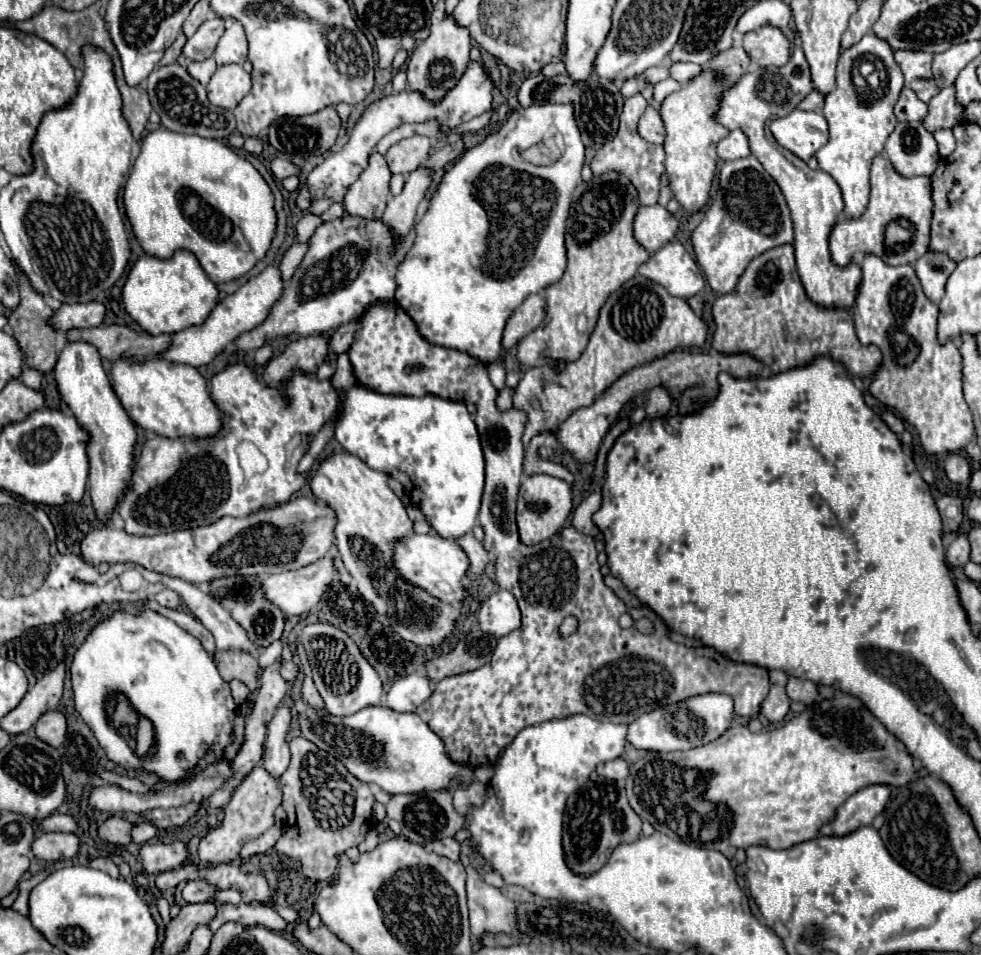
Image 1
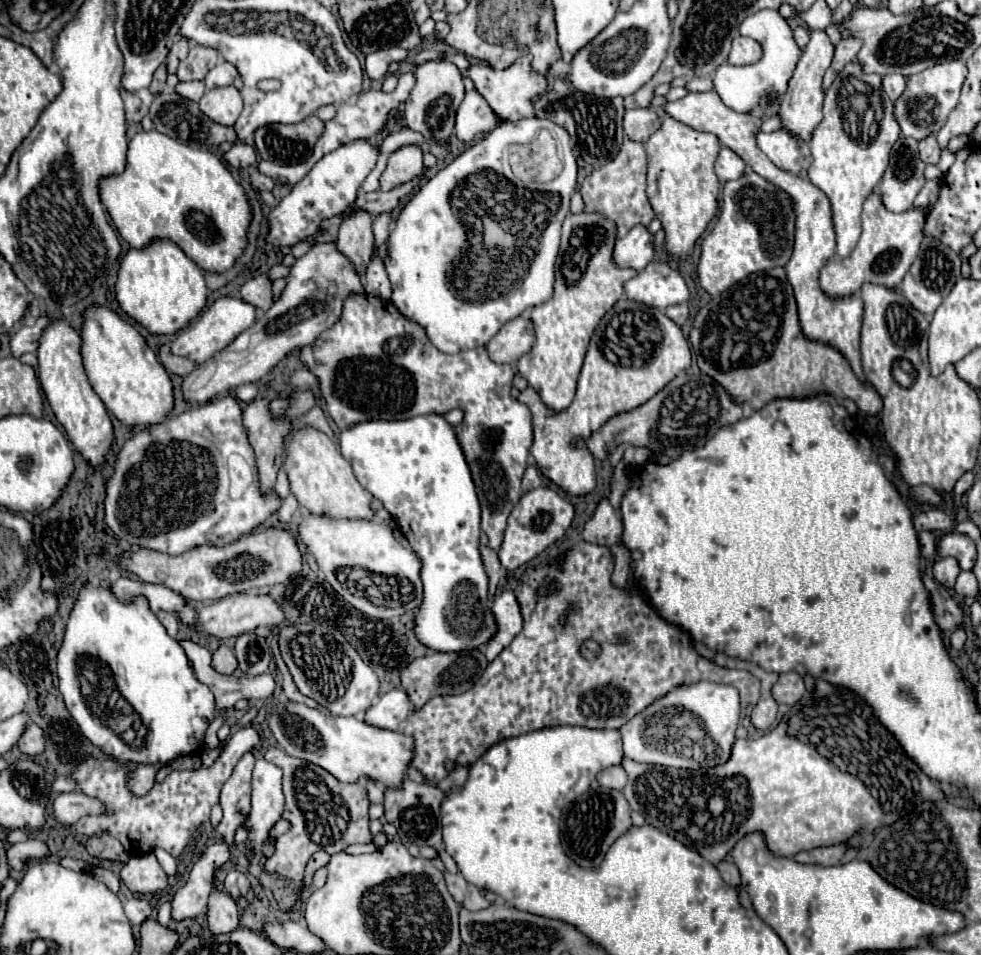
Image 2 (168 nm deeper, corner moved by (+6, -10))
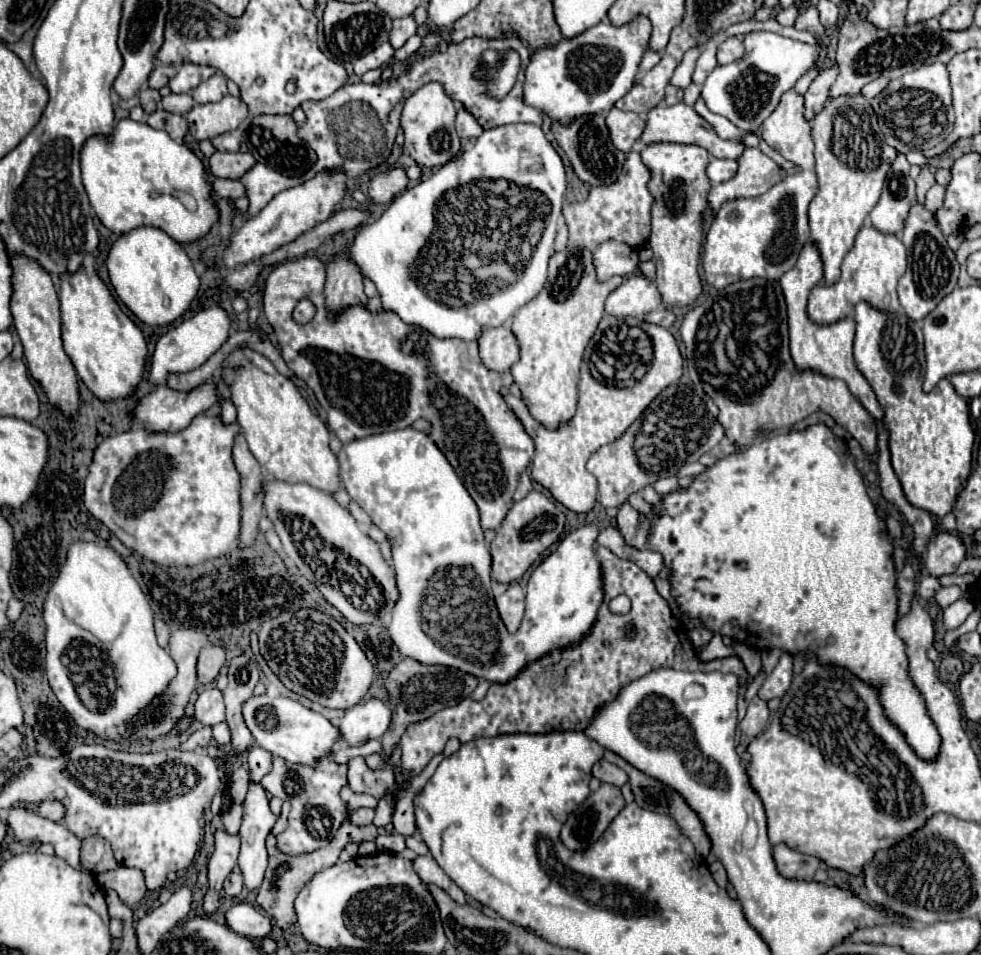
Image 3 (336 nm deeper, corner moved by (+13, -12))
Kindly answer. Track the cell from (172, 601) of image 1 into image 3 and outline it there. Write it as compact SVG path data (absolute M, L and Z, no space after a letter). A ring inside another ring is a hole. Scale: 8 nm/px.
M155 619L155 633L157 633L157 641L159 641L159 645L161 647L167 647L167 643L169 643L169 627L165 625L165 621L163 619Z

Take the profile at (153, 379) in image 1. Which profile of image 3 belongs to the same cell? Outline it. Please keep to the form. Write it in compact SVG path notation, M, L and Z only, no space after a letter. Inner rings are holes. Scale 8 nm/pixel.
M83 269L63 277L59 283L63 347L75 365L79 379L101 401L119 401L135 393L143 379L147 361L147 343L139 327L121 311L99 275L87 275Z

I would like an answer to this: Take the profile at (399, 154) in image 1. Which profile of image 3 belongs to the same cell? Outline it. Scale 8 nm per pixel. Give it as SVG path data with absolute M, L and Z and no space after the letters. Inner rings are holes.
M393 167L385 173L377 173L369 183L369 197L373 203L389 203L395 195L407 189L409 177L407 171L401 167Z

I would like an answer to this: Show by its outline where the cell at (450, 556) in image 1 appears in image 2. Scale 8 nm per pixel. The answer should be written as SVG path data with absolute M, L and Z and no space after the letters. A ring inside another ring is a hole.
M308 513L298 523L298 543L314 555L322 577L354 609L372 619L392 619L412 611L422 601L420 559L412 549L404 549L392 531L368 519L332 519Z

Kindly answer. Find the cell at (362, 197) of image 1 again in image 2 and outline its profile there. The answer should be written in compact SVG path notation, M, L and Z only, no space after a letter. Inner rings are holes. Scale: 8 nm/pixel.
M366 211L348 213L340 225L336 247L344 257L350 259L358 275L366 273L366 265L370 263L372 255L372 245L372 215Z

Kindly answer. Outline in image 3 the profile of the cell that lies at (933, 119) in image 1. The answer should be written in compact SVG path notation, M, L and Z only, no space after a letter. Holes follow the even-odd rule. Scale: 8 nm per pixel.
M921 165L921 173L917 177L917 201L925 201L925 193L931 185L935 185L935 175L929 165Z

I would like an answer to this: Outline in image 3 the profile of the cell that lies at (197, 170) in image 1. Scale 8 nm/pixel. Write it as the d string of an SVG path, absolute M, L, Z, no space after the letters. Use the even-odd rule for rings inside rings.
M123 119L115 125L113 137L103 139L103 137L91 137L81 151L81 175L83 175L83 185L87 191L87 197L91 201L91 207L95 209L97 217L101 223L113 231L115 235L129 233L131 229L137 227L157 227L165 231L171 239L175 239L179 245L195 243L209 235L211 227L219 219L219 209L217 209L217 199L213 195L211 179L207 175L207 169L203 161L187 147L175 143L167 133L151 129L147 123L137 123L133 119ZM175 191L189 193L197 207L195 211L189 211L177 197Z

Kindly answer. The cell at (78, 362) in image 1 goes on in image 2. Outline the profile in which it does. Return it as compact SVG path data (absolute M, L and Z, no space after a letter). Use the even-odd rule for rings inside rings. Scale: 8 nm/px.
M52 319L42 331L38 341L38 379L56 419L64 425L74 447L94 467L98 467L104 463L106 451L112 445L112 423L102 399L96 395L96 391L88 383L88 377L82 365L80 345L82 345L82 339L78 331L74 331L64 319Z

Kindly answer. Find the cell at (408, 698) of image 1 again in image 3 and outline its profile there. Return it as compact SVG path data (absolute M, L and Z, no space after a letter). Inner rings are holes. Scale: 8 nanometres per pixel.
M367 699L345 711L339 721L341 739L349 745L363 745L369 739L381 739L391 723L393 711L381 699Z

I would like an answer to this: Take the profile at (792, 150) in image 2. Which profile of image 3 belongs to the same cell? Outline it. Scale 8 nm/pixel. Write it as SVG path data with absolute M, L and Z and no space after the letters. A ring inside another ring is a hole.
M749 147L739 157L735 177L715 185L709 193L709 211L717 211L725 201L737 197L757 197L785 179L785 169L767 157L759 147Z

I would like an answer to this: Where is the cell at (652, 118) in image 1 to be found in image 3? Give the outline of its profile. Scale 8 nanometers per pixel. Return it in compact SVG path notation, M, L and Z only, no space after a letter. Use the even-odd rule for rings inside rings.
M613 107L607 115L607 127L611 133L613 145L627 153L633 147L633 143L641 137L645 129L645 119L637 113L629 113Z

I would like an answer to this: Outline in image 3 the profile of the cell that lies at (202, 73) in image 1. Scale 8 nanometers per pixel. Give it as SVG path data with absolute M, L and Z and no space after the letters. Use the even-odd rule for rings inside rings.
M171 93L171 95L163 97L161 103L163 103L163 107L165 107L167 111L183 113L183 115L187 115L189 109L195 105L195 101L193 101L193 97L191 97L189 93Z

